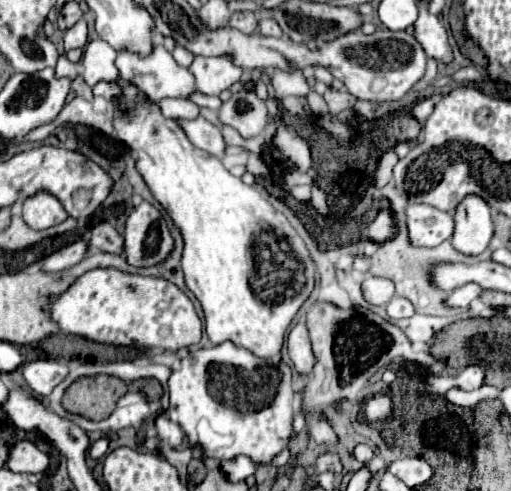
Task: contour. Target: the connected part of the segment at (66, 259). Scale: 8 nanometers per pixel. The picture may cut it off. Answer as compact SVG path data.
M82 240L70 244L70 246L64 246L62 250L50 254L48 258L44 258L44 266L42 270L46 272L60 272L60 270L66 270L74 264L78 264L80 260L84 260L88 254L88 248L82 248Z

